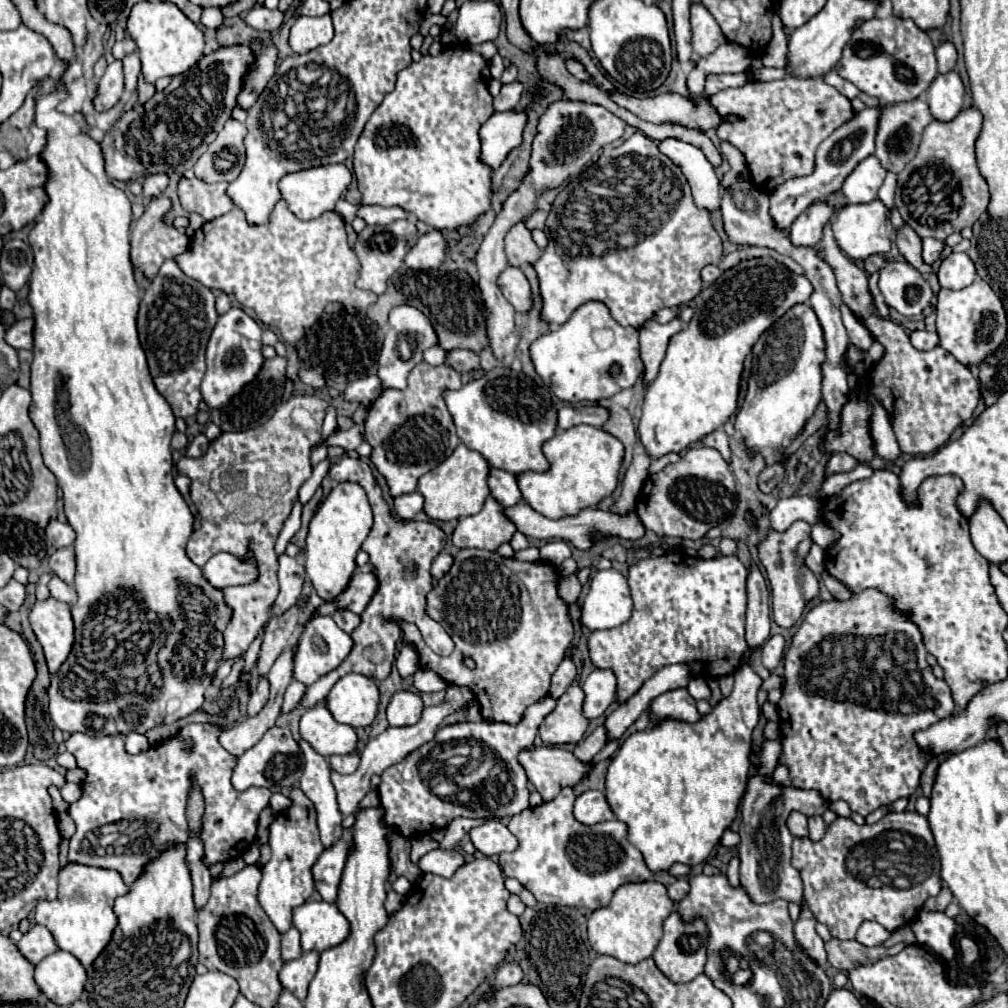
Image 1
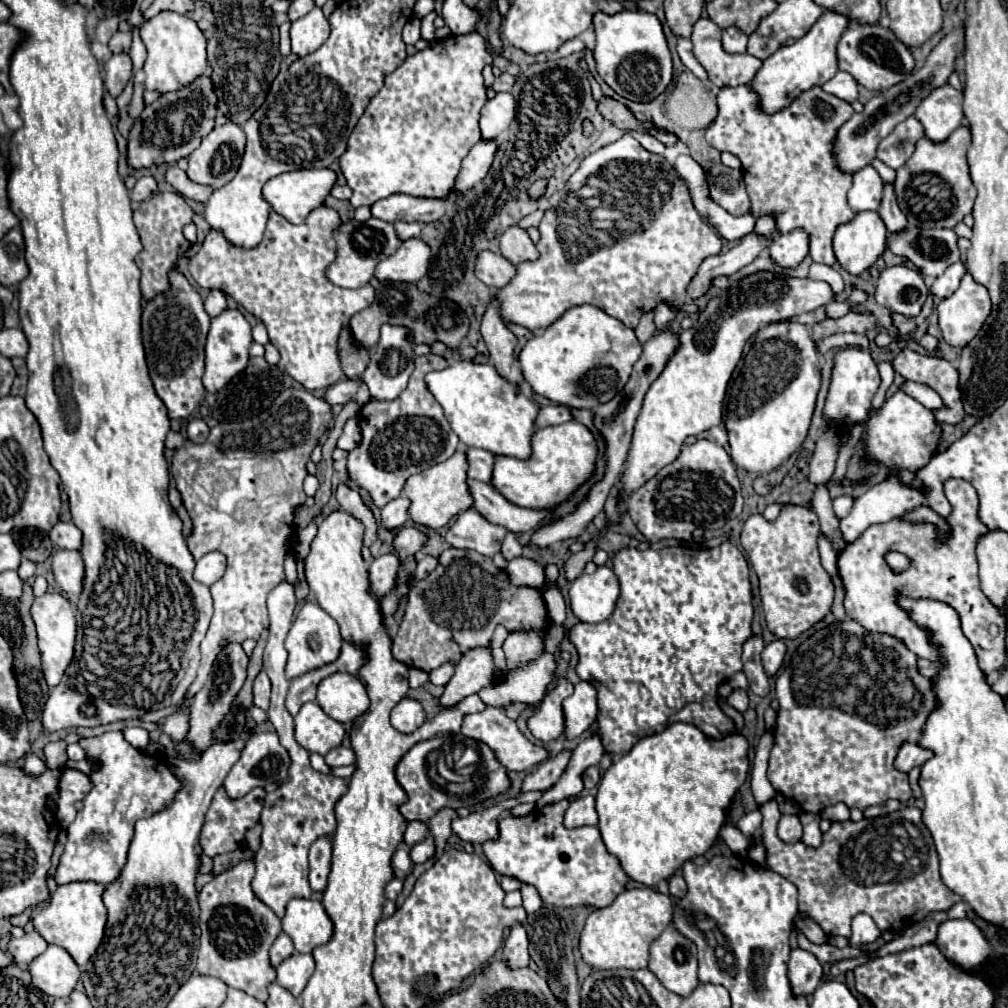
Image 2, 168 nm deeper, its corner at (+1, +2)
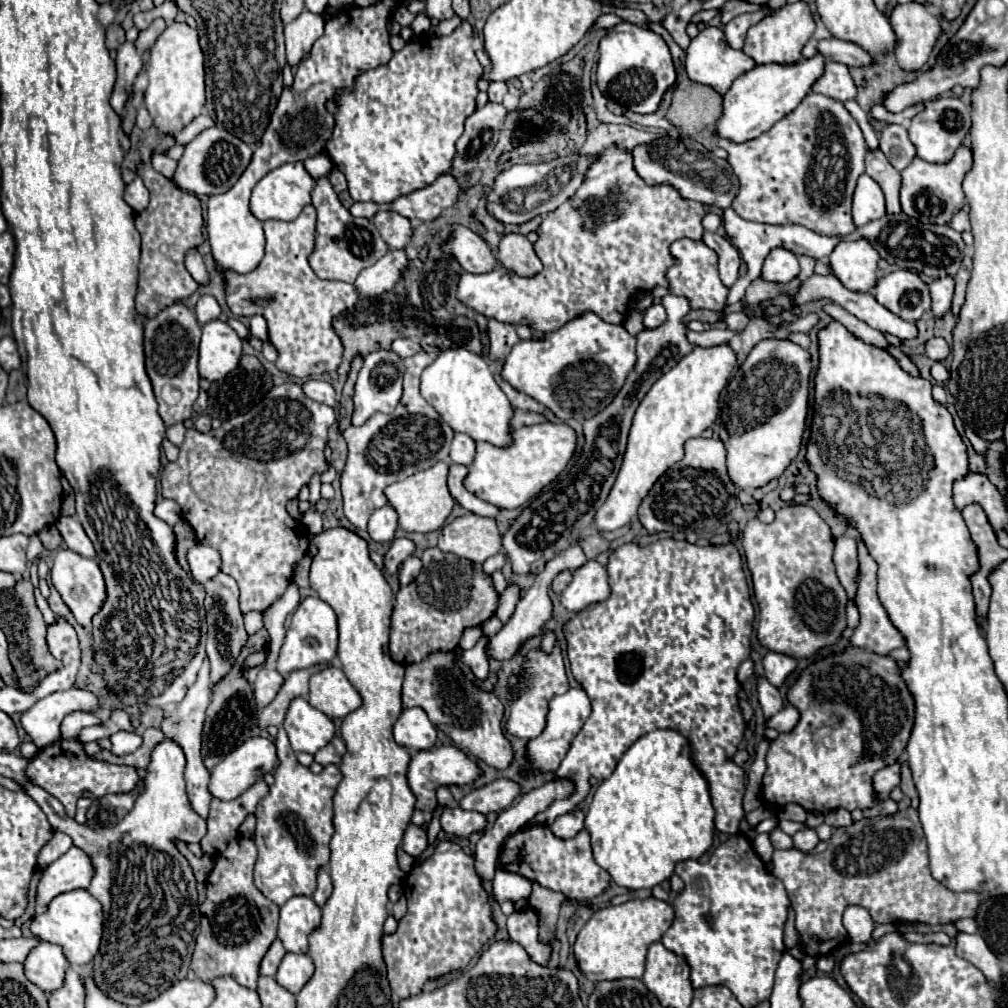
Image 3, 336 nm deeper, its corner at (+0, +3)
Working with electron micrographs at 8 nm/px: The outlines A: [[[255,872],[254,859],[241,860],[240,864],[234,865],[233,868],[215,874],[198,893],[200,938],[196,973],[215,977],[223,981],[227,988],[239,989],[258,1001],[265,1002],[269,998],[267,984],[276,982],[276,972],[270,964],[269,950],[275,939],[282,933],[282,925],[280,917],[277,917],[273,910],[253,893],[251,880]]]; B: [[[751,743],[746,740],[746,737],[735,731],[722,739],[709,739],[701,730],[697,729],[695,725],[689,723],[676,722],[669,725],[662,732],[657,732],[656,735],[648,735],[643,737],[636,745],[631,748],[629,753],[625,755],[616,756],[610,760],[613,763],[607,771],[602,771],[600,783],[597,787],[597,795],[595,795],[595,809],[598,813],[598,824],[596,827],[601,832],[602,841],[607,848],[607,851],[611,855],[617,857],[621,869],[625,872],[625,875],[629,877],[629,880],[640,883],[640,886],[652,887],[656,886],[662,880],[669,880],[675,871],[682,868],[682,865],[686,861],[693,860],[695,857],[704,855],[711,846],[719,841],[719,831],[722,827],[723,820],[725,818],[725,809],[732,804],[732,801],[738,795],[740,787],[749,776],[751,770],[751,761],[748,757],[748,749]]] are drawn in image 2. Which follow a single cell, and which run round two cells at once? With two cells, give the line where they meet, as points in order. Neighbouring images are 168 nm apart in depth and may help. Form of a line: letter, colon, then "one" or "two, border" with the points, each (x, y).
A: one
B: one

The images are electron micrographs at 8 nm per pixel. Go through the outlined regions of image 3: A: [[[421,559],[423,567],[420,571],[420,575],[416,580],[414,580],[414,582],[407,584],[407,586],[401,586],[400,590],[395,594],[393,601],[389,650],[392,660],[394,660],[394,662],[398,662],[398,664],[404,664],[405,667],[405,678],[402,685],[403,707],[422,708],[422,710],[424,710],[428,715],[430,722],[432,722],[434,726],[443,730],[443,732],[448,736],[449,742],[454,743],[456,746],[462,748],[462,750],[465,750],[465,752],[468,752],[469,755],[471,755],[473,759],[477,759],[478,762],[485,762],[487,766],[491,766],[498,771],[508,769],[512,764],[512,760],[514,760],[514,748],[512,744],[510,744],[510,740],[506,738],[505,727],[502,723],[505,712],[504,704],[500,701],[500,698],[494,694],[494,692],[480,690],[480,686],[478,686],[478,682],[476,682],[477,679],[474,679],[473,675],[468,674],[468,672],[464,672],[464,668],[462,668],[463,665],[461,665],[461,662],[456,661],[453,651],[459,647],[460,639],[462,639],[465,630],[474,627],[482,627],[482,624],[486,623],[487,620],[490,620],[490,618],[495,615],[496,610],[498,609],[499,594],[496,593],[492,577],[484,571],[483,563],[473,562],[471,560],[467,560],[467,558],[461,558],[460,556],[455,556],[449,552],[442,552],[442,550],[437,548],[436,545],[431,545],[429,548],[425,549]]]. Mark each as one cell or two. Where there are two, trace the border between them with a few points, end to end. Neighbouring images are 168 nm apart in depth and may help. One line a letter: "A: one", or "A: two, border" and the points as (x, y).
A: two, border (452, 651), (435, 652), (420, 661), (408, 663), (405, 667)

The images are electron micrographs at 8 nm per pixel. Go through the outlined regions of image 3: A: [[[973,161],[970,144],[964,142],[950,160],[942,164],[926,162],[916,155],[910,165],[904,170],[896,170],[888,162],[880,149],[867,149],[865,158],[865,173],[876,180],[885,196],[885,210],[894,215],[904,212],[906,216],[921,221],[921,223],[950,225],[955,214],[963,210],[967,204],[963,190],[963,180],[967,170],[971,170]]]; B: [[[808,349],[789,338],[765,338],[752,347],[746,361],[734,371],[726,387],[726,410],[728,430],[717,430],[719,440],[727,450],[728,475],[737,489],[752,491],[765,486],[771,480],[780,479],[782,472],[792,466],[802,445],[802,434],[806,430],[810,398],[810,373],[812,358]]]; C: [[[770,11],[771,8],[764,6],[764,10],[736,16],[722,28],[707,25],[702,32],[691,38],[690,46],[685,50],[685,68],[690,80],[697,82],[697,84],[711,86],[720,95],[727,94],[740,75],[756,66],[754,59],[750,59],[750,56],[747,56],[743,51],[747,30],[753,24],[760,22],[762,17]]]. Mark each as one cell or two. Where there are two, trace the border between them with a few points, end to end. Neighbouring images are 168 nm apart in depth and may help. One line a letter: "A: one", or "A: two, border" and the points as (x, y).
A: two, border (901, 171), (898, 197), (902, 211)
B: one
C: two, border (722, 28), (725, 41), (731, 47), (742, 50)

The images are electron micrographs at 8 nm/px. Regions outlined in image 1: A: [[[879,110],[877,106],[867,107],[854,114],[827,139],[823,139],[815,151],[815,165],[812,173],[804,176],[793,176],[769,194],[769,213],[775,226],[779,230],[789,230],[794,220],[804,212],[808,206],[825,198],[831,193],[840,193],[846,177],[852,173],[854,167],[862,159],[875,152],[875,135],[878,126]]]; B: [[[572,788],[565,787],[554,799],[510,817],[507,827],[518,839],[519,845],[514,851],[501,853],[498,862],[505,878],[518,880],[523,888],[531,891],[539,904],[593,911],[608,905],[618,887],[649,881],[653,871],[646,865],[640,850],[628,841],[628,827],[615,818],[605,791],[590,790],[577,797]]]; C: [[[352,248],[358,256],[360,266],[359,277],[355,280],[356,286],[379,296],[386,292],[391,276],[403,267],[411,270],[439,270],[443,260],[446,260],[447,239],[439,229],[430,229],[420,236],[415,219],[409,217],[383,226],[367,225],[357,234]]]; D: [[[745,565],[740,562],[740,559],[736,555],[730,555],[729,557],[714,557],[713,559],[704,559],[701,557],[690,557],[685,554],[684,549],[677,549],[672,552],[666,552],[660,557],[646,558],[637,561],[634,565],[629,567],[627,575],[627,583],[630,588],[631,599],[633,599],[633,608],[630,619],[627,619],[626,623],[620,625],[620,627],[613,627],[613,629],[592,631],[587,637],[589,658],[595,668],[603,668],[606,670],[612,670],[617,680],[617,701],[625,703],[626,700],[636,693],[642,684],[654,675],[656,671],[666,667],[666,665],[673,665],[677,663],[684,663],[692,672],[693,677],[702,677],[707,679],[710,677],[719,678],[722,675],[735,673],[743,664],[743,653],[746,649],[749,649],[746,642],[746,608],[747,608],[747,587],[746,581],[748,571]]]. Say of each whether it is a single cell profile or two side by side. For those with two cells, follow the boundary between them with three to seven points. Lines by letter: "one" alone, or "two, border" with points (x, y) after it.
A: one
B: two, border (577, 797), (573, 802), (572, 812), (573, 816), (580, 822), (593, 824), (615, 818)
C: two, border (421, 236), (403, 258), (402, 264), (404, 266)
D: one

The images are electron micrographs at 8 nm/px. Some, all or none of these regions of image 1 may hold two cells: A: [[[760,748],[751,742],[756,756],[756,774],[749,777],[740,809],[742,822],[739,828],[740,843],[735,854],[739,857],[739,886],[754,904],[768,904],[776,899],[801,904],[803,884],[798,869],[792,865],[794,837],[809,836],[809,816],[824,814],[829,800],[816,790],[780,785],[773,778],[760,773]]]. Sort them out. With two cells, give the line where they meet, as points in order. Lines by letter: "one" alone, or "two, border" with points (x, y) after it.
A: two, border (808, 816), (799, 810), (794, 810), (787, 817), (785, 824), (793, 837)

